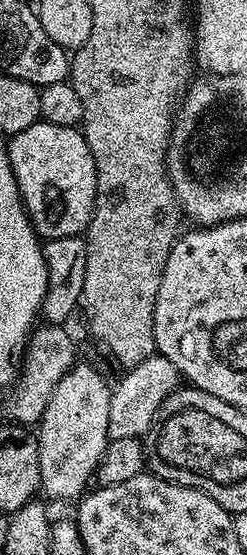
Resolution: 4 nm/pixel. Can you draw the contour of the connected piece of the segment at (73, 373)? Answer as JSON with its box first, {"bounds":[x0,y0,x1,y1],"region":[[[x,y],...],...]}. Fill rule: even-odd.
{"bounds":[35,362,111,501],"region":[[[74,362],[59,385],[55,385],[35,431],[39,449],[40,490],[46,491],[53,499],[77,501],[86,494],[110,441],[111,383],[91,364],[81,362]]]}

